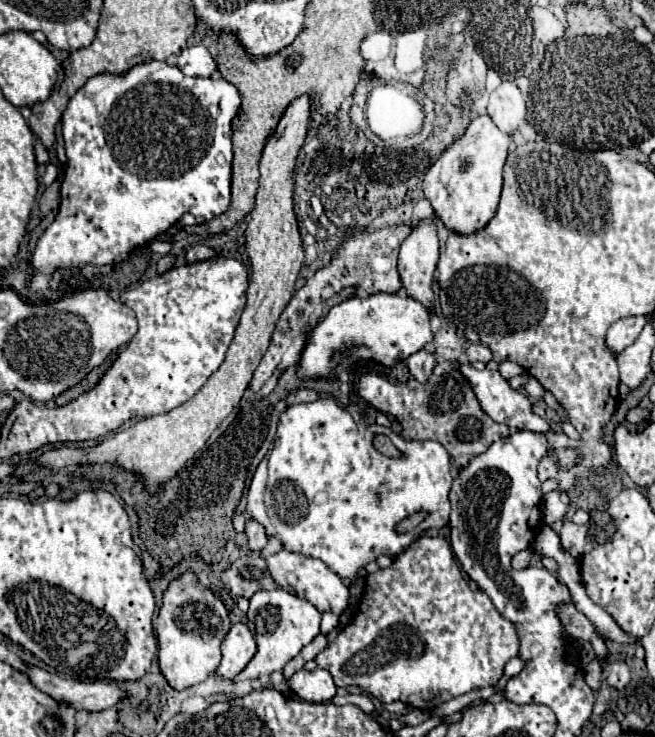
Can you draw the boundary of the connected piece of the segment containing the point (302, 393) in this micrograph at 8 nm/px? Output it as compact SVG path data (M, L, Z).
M295 390L285 398L285 402L287 402L287 406L295 406L295 404L305 404L305 402L315 402L317 398L319 396L313 390Z

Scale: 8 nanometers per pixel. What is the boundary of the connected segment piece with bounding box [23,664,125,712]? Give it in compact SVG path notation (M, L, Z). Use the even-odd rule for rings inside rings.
M25 664L23 672L29 676L35 688L75 710L107 710L125 696L113 682L107 680L75 680L71 676L52 674L31 664Z

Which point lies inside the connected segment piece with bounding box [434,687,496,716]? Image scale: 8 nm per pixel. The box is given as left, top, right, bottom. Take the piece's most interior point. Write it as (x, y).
(457, 704)

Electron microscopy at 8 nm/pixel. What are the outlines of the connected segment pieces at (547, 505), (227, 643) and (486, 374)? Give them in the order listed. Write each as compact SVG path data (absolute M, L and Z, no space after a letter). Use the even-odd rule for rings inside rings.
M551 490L543 496L543 522L553 524L555 520L561 520L567 514L567 506L559 498L559 490Z
M243 622L233 624L227 638L223 640L223 660L217 674L227 680L235 678L249 664L255 652L257 652L257 644L249 628Z
M457 364L457 370L469 380L483 412L487 412L495 422L507 424L513 430L531 430L531 432L547 432L551 428L543 418L533 414L531 400L525 394L521 394L519 390L513 390L499 372L491 372L488 369L475 370L471 364Z

